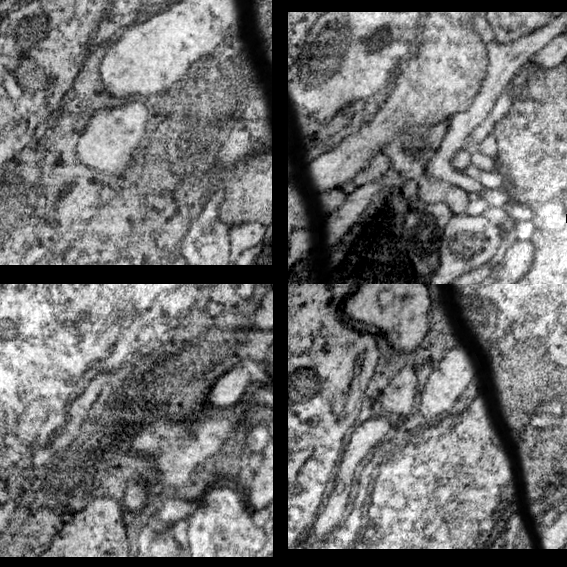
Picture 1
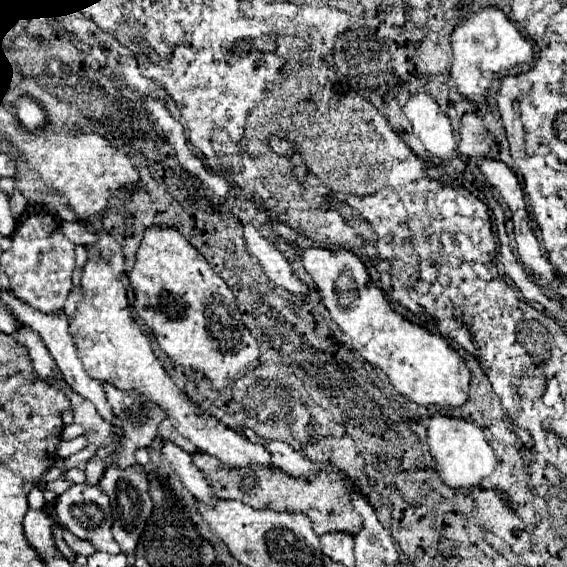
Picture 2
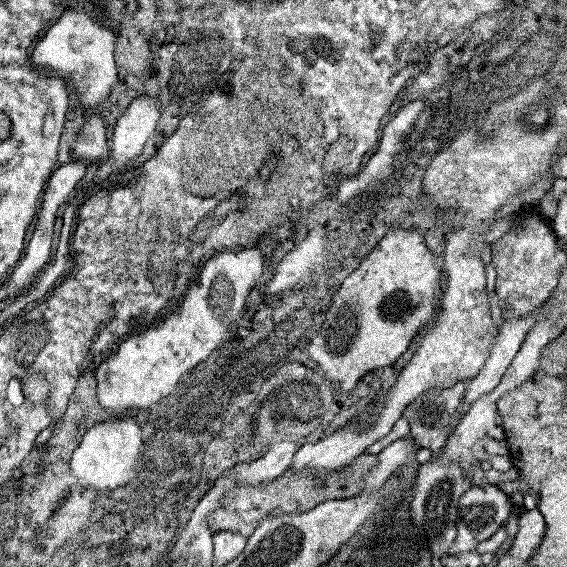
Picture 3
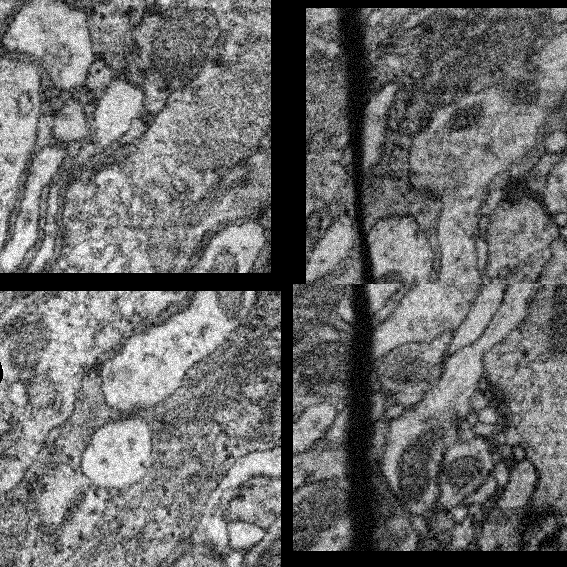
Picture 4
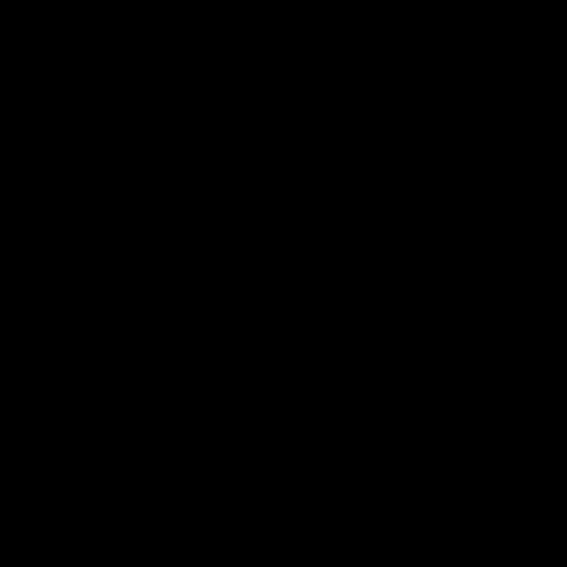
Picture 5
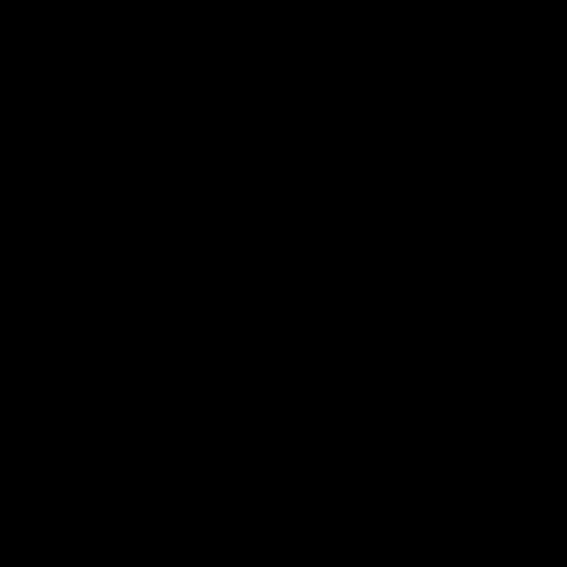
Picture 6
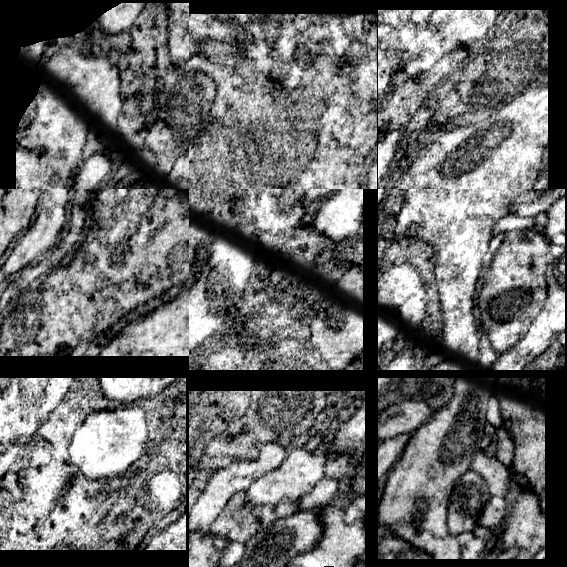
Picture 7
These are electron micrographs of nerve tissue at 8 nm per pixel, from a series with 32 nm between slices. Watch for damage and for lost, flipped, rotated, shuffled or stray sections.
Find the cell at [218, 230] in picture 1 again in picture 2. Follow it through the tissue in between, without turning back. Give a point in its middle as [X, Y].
[374, 552]

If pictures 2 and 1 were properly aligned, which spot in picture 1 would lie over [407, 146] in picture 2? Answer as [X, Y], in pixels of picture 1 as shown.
[473, 403]

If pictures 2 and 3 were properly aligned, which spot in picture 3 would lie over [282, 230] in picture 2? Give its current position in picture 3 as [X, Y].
[284, 230]

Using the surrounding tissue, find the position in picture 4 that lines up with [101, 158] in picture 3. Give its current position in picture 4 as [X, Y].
[83, 137]

